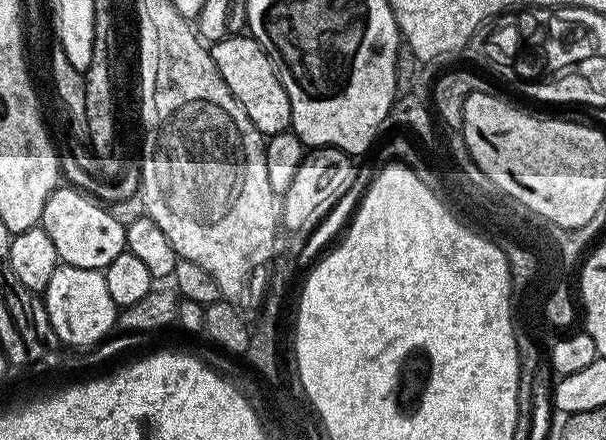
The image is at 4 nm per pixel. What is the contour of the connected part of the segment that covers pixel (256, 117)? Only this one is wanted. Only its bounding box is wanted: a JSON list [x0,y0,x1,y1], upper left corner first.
[211,34,293,138]

